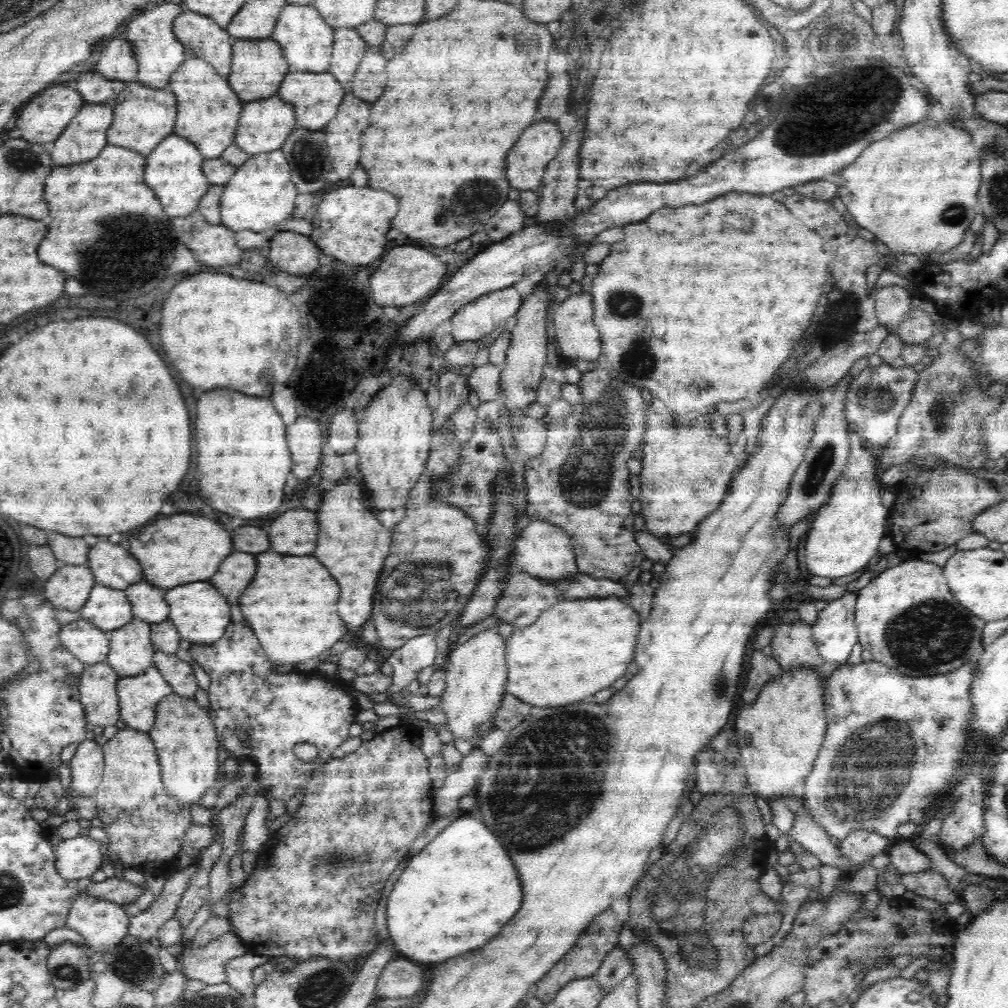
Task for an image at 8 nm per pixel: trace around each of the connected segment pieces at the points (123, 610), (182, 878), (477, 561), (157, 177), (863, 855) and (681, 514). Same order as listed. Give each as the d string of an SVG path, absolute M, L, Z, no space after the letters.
M100 583L92 587L86 604L79 612L81 619L106 632L123 628L135 619L126 593Z
M195 863L183 869L177 868L172 877L166 877L163 891L155 898L150 908L130 918L128 934L149 941L156 937L164 922L175 916L184 891L196 872L198 865Z
M426 502L426 506L408 506L406 518L398 522L392 536L392 552L386 558L382 574L390 574L400 564L408 562L440 562L451 568L457 576L452 584L460 596L469 596L476 586L480 570L487 556L483 537L475 520L464 514L464 510L443 502Z
M166 136L156 149L147 157L147 164L144 168L144 180L146 184L154 190L154 194L168 216L185 217L198 210L198 205L202 201L205 192L208 192L210 182L202 172L202 164L206 158L202 156L192 141L185 140L183 137Z
M853 829L840 843L840 850L852 864L861 866L877 854L885 852L894 840L870 830Z
M680 423L677 426L672 426L672 428L664 428L664 426L652 426L652 432L644 433L644 444L639 448L642 450L642 472L640 472L640 488L642 488L642 492L640 492L639 501L641 503L641 516L644 519L645 527L648 529L648 532L656 535L663 542L670 542L671 538L675 536L680 536L680 534L692 533L692 530L712 512L712 510L716 510L718 506L720 506L720 502L722 502L722 496L726 494L726 490L728 490L728 486L730 486L730 482L732 482L732 478L735 477L736 470L738 470L739 466L739 458L736 455L733 455L730 451L730 437L722 437L718 435L714 429L710 428L710 426L688 426L687 423Z

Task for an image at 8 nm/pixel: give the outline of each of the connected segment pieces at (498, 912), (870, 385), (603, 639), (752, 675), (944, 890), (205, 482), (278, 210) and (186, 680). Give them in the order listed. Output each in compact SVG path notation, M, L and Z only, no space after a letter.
M474 816L450 822L407 866L389 895L386 919L396 950L416 963L444 962L484 946L522 906L522 884L508 852Z
M868 364L856 378L850 380L850 388L846 392L844 413L848 430L863 438L863 444L871 446L874 451L885 449L897 434L902 412L910 404L918 374L913 366L893 368L888 364L878 367Z
M618 597L572 598L560 600L542 612L538 622L514 632L506 643L505 662L508 683L505 692L516 696L526 704L536 707L560 707L580 703L624 676L634 658L634 646L638 640L641 617L632 605Z
M761 650L754 651L752 655L752 668L748 673L748 684L742 692L742 699L746 705L752 705L760 695L760 692L782 676L782 668L771 656L765 656Z
M924 871L914 874L901 874L901 883L917 895L935 900L941 906L960 903L960 893L948 886L948 881L940 873Z
M212 390L212 392L206 392L196 408L200 408L200 424L198 424L198 430L202 428L202 442L200 442L200 468L202 468L202 478L200 478L200 494L208 500L208 504L220 512L226 512L230 516L240 516L240 518L258 518L258 516L264 516L264 514L270 514L274 510L278 510L282 506L282 500L284 500L284 484L286 484L286 478L292 470L292 458L290 458L290 450L288 450L288 442L286 442L286 426L280 418L280 414L276 412L274 404L270 398L252 398L252 396L244 396L240 392L234 392L234 390Z
M281 149L252 155L244 165L236 168L232 178L224 185L220 204L221 223L235 232L246 228L264 232L290 218L298 196L290 174L288 160Z
M156 650L153 665L164 676L166 682L173 689L173 693L195 700L199 686L194 670L188 663L178 659L175 655Z

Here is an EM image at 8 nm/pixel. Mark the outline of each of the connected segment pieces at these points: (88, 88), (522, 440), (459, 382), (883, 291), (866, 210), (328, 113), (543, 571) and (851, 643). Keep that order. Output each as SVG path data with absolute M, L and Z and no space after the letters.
M86 74L78 80L76 90L80 90L82 98L86 104L113 104L115 98L124 90L126 82L120 80L110 80L97 74Z
M526 418L522 423L524 428L515 429L514 435L518 452L530 458L540 456L547 441L547 420Z
M450 369L439 376L437 388L440 399L438 413L444 416L451 415L461 404L464 404L471 391L468 379Z
M884 286L874 293L876 317L882 327L895 331L906 312L912 307L910 294L910 289L902 286Z
M930 116L912 126L897 128L884 139L870 144L862 156L840 172L845 184L839 188L837 196L847 208L843 218L846 224L856 222L861 228L874 233L875 238L880 238L894 253L922 255L948 252L962 243L966 230L976 218L974 206L982 180L974 180L974 174L976 168L981 172L979 160L979 151L972 136L964 129L946 122L938 123Z
M290 70L278 88L278 96L294 107L298 126L317 131L334 120L345 94L346 90L329 70L320 73Z
M542 519L527 520L512 547L513 562L517 570L527 572L539 579L560 581L579 572L568 533L564 529L548 523L548 521Z
M858 591L845 593L840 598L829 601L825 609L818 610L819 617L812 625L812 631L819 656L825 662L847 665L852 649L859 643L854 614L856 600L858 600Z

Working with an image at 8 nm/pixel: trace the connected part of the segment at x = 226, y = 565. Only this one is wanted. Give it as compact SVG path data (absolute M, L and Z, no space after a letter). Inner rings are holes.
M234 552L220 564L220 572L212 576L212 584L224 594L224 598L232 606L232 622L242 624L242 612L238 610L238 598L244 594L246 586L252 582L256 574L256 558L252 554Z

